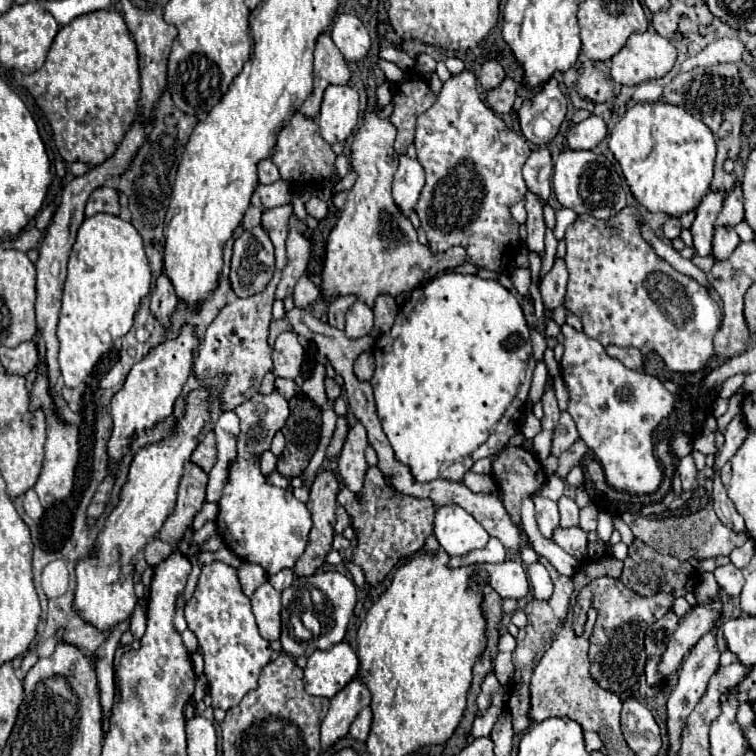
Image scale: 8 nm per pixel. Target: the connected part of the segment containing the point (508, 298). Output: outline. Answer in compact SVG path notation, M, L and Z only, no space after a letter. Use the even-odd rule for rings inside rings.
M445 273L427 285L413 289L411 297L397 313L395 325L391 327L391 339L393 343L385 353L375 353L377 367L371 385L375 391L377 415L395 451L395 459L407 465L413 479L419 483L433 479L461 483L463 475L471 471L475 461L483 459L483 455L497 455L497 451L481 451L485 441L495 439L493 443L497 445L493 447L503 449L519 427L517 419L521 417L525 399L521 397L515 401L515 397L519 395L519 385L525 377L525 363L529 365L527 359L531 355L529 329L521 305L517 297L497 281L479 279L477 275ZM513 403L517 411L509 417L505 413Z

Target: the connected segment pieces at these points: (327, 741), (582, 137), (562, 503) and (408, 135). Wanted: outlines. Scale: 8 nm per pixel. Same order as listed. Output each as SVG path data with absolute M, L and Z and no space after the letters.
M357 677L331 699L331 707L329 707L329 711L321 723L321 751L327 751L331 745L335 745L339 739L343 739L347 735L351 723L355 721L357 713L367 705L369 705L369 691L365 689L365 685L359 683L359 677Z
M591 115L589 119L577 123L569 135L567 135L567 149L579 151L579 149L595 149L599 141L607 135L607 125L601 117Z
M561 497L559 499L559 513L561 513L561 527L579 525L579 507L573 499Z
M409 79L399 87L399 93L393 97L393 115L391 121L397 127L395 151L405 153L407 145L413 143L415 121L421 113L425 113L435 103L435 95L429 85L421 79Z

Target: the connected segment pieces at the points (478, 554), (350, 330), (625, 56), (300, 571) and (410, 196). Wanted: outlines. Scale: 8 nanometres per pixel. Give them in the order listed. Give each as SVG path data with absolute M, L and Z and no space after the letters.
M491 537L485 549L473 551L465 557L451 557L449 567L455 569L455 567L463 567L463 565L473 565L473 563L503 563L503 561L505 561L505 547L501 545L501 541Z
M355 301L347 311L345 335L349 339L359 339L365 337L371 329L373 329L373 309L361 301Z
M651 29L633 33L625 47L611 59L611 79L621 85L659 79L671 71L675 59L675 47L659 33Z
M321 471L311 485L307 509L313 517L313 529L305 553L293 567L295 577L311 577L325 565L335 535L335 497L339 483L331 471Z
M401 155L399 169L393 179L393 199L405 217L409 217L415 211L423 185L425 185L425 173L421 163L417 159Z

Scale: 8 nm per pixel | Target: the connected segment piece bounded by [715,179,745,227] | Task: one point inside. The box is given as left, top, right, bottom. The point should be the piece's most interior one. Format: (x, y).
(732, 213)

